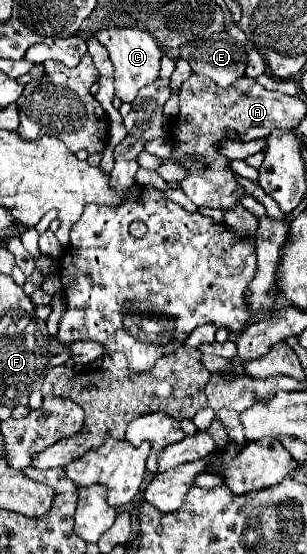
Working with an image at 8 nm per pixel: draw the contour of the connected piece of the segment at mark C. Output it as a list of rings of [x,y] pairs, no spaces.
[[[103,27],[101,31],[95,33],[95,37],[107,47],[109,55],[111,55],[111,63],[113,63],[113,77],[115,77],[115,95],[123,101],[123,103],[131,103],[139,89],[153,83],[159,77],[159,65],[161,65],[161,57],[163,51],[161,47],[155,43],[155,39],[151,39],[151,35],[147,35],[147,31],[141,31],[139,27]]]

